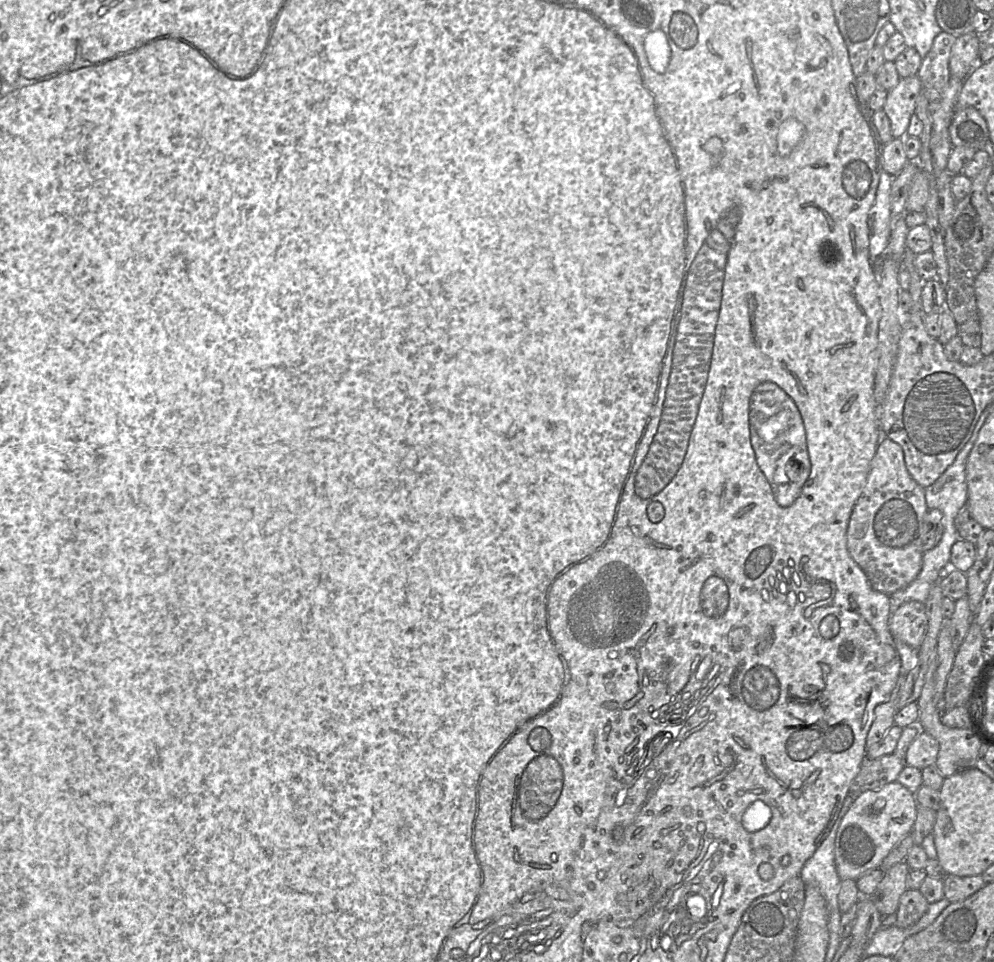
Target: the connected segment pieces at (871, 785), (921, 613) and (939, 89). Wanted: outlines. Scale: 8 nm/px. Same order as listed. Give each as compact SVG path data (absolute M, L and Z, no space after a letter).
M895 753L877 759L863 760L858 775L849 788L849 796L854 800L868 790L879 790L886 784L897 781L898 775L905 767L905 761Z
M909 601L903 603L890 617L889 630L896 641L919 650L928 629L925 603Z
M941 31L933 41L931 49L922 59L917 72L922 92L928 100L929 116L938 109L943 92L950 79L949 58L957 37Z

